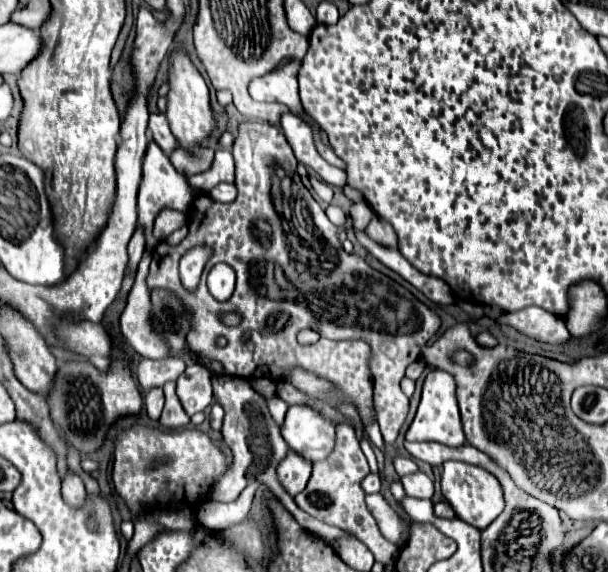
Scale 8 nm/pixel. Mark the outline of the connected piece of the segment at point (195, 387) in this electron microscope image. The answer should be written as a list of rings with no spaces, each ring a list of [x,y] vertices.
[[[191,365],[183,371],[183,375],[177,379],[177,397],[181,399],[181,405],[187,415],[195,415],[199,411],[205,411],[213,401],[211,391],[211,375],[205,371],[205,367]]]

